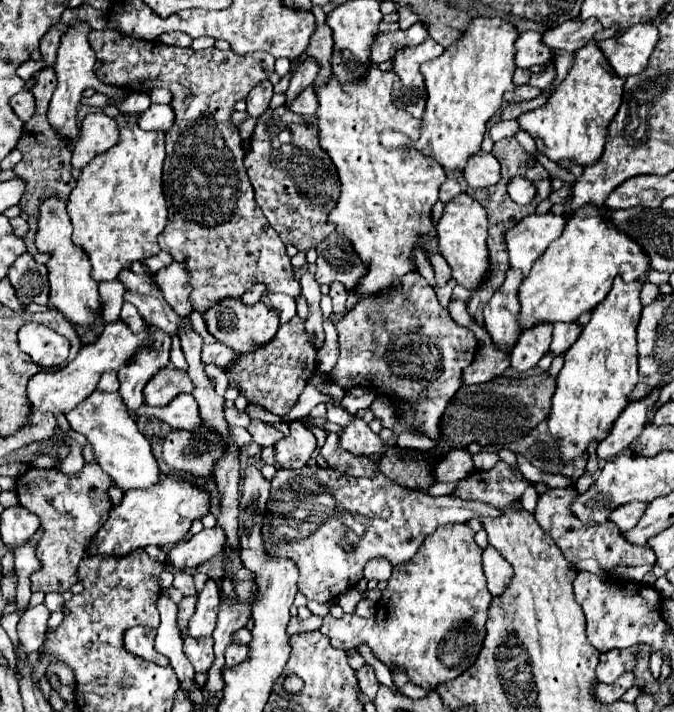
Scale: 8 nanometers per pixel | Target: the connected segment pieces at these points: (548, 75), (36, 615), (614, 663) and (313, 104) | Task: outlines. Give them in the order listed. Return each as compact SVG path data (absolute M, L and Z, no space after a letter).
M549 63L543 73L533 73L533 75L531 75L529 85L539 87L539 89L547 89L553 79L555 79L555 67L551 67L551 63Z
M37 605L37 607L29 607L17 625L17 633L19 633L19 641L25 645L25 651L37 651L43 641L45 641L45 631L47 631L47 619L49 619L49 609L45 605Z
M637 647L633 649L611 649L609 653L601 653L601 661L597 665L597 679L605 681L605 683L613 683L615 679L621 677L621 673L631 671L635 665L635 657L629 657L633 651L637 651Z
M313 87L301 91L289 105L289 111L293 113L301 113L301 115L313 115L317 109L317 97L313 93Z

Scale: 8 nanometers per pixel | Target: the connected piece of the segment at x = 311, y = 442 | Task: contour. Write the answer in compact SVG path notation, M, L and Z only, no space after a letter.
M301 421L289 423L289 431L291 433L275 445L275 457L283 469L301 469L307 465L317 441Z

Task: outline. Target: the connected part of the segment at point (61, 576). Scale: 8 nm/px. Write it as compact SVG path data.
M85 463L77 475L65 475L59 469L29 467L17 477L17 497L23 507L41 519L43 537L37 545L41 569L31 575L31 591L63 593L79 581L77 567L89 549L91 539L107 521L111 511L109 489L117 487L113 479L101 471L97 463Z

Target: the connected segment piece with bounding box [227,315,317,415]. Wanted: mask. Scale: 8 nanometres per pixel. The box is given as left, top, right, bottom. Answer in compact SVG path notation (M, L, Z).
M295 315L291 321L281 323L277 337L273 337L273 341L265 345L265 349L257 349L257 353L249 353L249 357L239 357L233 369L227 371L227 377L239 383L241 395L249 403L261 405L275 415L285 415L295 405L297 397L305 389L307 381L313 377L315 369L317 369L317 349L311 345L307 337L305 319Z

